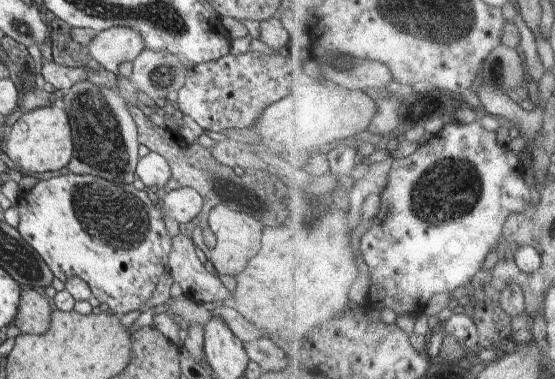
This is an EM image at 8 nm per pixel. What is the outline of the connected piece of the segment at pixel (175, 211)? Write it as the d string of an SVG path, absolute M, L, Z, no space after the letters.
M182 187L167 191L166 196L161 198L161 203L164 215L170 216L179 224L186 224L200 214L203 198L194 188Z

